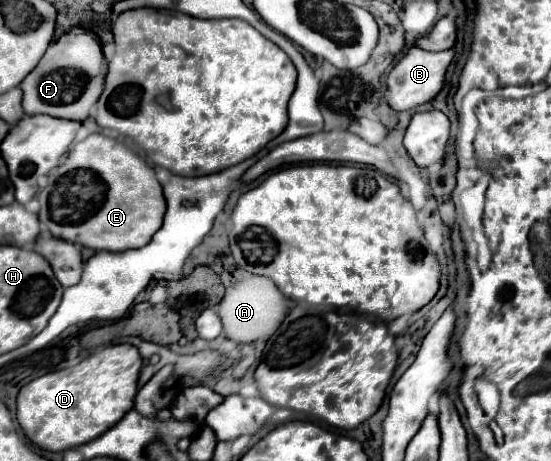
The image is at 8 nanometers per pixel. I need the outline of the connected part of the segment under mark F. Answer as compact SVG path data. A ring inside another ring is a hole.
M75 27L49 45L39 65L19 85L23 89L23 109L27 115L45 113L53 117L83 121L101 97L105 75L107 59L103 55L101 41L95 33L83 27Z

